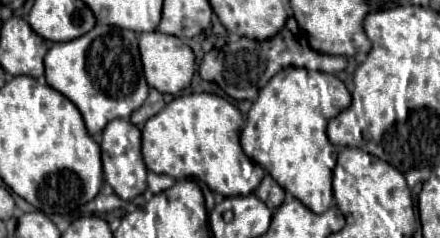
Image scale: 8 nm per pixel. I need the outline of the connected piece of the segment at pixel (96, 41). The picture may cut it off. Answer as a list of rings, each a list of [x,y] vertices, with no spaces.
[[[96,24],[94,30],[70,42],[50,46],[46,58],[46,82],[80,108],[90,134],[102,132],[114,118],[128,118],[148,98],[148,84],[142,74],[136,36],[108,24]]]

